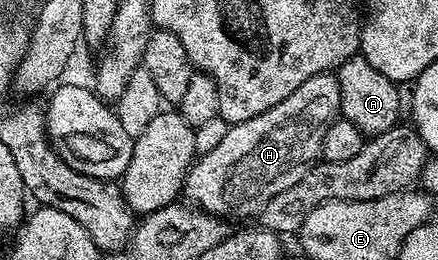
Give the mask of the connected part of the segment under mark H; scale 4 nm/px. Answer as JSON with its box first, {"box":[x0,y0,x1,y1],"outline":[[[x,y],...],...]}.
{"box":[183,72,341,220],"outline":[[[328,72],[318,74],[297,92],[289,92],[281,104],[273,104],[269,112],[261,112],[261,116],[253,116],[253,120],[245,120],[228,125],[221,144],[212,150],[204,150],[196,157],[192,167],[187,171],[187,179],[183,182],[183,194],[190,205],[200,209],[205,214],[224,220],[231,218],[247,218],[250,214],[258,215],[267,207],[269,200],[277,196],[277,192],[285,192],[285,188],[293,188],[305,172],[309,172],[323,153],[325,132],[340,117],[341,88],[338,77]]]}

